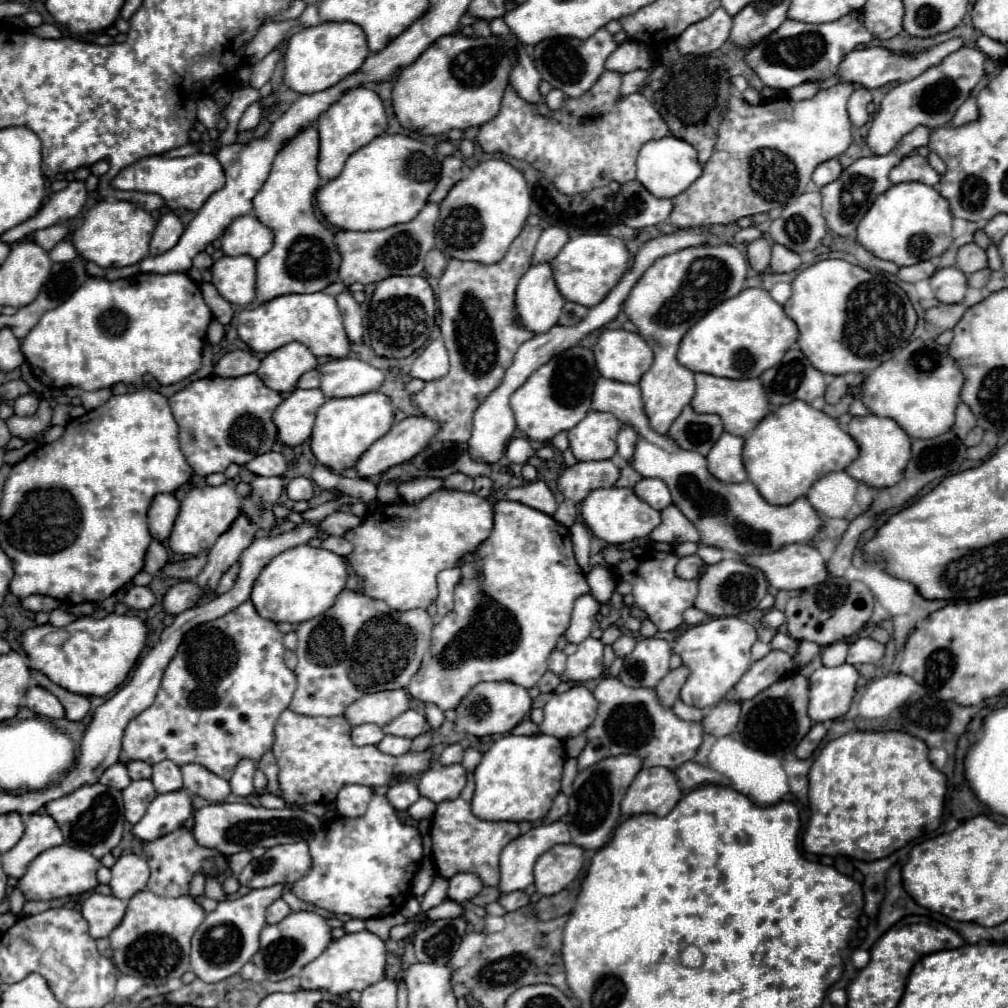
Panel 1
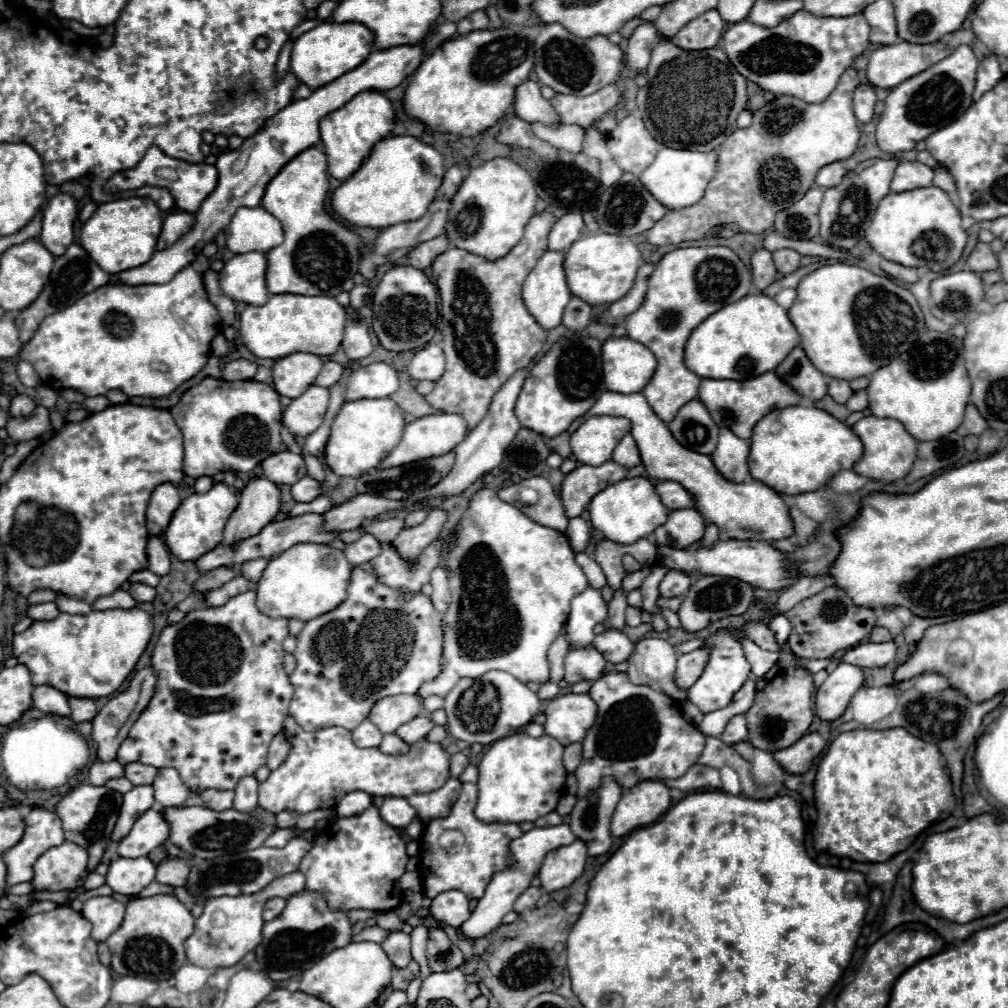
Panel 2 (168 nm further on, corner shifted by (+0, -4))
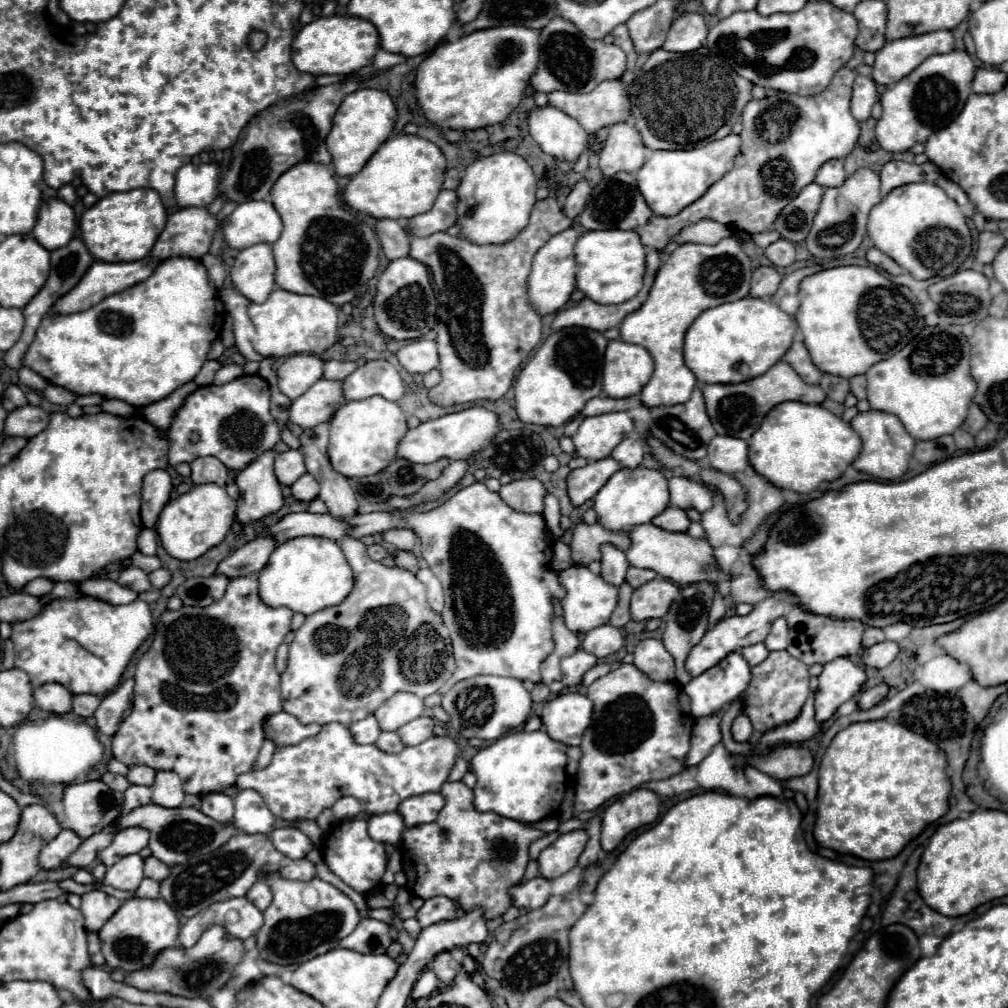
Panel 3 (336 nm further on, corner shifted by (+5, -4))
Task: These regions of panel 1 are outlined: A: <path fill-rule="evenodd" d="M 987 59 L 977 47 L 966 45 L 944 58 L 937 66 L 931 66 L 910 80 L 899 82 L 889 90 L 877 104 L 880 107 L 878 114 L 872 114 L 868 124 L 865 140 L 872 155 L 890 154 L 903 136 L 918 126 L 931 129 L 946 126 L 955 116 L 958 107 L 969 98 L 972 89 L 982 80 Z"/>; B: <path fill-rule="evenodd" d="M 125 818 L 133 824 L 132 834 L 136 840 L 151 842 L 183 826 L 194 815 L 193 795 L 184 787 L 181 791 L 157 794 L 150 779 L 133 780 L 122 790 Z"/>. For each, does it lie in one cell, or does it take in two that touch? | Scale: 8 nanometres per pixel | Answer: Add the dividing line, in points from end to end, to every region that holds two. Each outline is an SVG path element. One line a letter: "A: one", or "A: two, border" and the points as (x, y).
A: one
B: two, border (157, 794), (147, 806), (143, 816), (133, 824)

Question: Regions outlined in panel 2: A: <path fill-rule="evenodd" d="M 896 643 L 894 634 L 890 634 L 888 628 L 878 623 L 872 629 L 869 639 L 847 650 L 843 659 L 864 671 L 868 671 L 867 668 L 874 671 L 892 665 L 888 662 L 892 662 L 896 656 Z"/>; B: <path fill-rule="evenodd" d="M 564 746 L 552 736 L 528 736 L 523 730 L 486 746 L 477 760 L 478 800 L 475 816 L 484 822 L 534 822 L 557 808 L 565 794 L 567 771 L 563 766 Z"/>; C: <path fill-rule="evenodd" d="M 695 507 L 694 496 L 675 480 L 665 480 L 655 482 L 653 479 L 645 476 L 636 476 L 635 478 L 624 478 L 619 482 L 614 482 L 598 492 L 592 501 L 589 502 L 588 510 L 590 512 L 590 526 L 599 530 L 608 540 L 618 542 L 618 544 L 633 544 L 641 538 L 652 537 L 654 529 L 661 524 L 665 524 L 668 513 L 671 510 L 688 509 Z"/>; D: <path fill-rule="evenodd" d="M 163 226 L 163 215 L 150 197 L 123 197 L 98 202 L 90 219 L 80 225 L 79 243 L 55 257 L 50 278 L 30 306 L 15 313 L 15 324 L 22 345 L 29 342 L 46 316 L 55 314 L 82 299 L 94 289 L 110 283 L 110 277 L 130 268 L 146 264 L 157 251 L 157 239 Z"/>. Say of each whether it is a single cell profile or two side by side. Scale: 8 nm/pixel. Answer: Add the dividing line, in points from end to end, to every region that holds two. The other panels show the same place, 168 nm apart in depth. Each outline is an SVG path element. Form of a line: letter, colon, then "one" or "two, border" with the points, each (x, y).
A: two, border (894, 638), (881, 642), (867, 640)
B: one
C: two, border (656, 482), (654, 484), (655, 489), (668, 511)
D: two, border (79, 242), (89, 257), (103, 271), (110, 275)

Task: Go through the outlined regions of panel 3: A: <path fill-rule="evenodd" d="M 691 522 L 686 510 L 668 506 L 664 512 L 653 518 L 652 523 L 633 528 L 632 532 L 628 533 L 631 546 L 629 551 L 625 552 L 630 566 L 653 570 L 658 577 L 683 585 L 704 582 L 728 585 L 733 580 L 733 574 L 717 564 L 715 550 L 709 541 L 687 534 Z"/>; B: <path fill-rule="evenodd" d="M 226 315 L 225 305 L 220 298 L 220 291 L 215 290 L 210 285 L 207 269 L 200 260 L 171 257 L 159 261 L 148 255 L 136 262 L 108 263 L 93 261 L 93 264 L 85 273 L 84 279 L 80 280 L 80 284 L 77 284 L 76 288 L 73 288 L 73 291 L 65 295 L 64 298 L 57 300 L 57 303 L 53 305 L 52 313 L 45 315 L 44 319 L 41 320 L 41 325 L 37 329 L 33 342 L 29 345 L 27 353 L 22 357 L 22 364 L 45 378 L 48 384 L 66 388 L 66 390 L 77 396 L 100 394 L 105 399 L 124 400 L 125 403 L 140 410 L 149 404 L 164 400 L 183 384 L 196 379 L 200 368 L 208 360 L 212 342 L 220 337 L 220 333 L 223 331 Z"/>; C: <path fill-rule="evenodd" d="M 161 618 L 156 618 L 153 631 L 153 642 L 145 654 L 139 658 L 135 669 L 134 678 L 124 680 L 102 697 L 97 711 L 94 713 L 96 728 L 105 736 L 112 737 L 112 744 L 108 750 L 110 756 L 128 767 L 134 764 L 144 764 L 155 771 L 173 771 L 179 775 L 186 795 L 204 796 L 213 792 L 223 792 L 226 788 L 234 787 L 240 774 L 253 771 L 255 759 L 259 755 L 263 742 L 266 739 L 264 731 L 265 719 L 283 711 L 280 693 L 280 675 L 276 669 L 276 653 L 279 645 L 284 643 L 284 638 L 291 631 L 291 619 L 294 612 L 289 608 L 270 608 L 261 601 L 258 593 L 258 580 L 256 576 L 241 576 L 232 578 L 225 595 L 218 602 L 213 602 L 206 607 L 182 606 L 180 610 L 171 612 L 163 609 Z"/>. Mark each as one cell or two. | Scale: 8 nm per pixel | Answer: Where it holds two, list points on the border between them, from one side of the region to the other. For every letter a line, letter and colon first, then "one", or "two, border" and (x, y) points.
A: two, border (652, 522), (654, 525), (668, 531), (686, 533)
B: two, border (160, 261), (146, 279), (121, 291), (106, 295), (93, 305), (69, 313), (52, 313)
C: two, border (134, 678), (131, 707), (112, 736)

